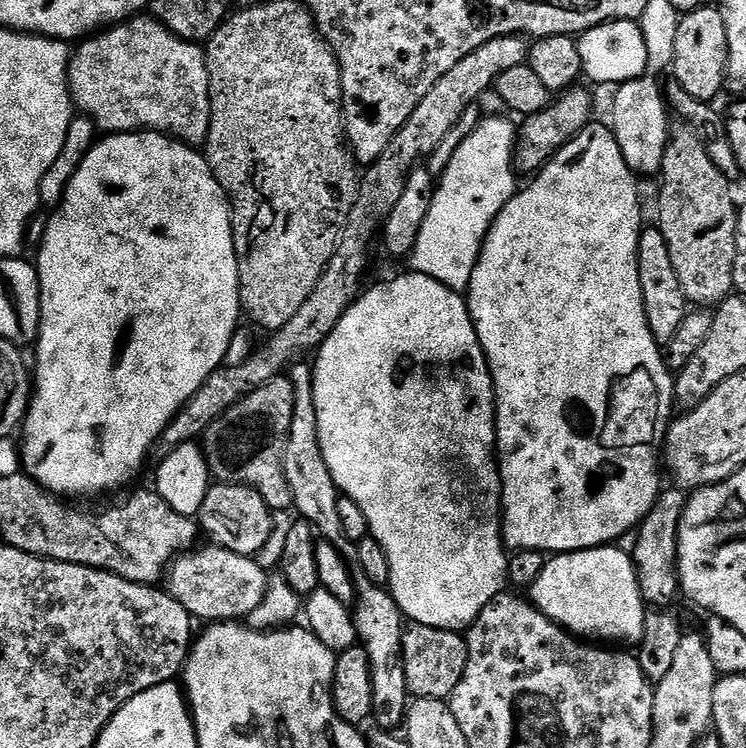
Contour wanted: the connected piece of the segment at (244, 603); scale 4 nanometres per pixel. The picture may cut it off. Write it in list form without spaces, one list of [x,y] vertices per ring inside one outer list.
[[[213,544],[207,547],[183,553],[172,562],[166,574],[166,590],[197,621],[243,621],[265,596],[269,575],[253,557],[236,555]]]

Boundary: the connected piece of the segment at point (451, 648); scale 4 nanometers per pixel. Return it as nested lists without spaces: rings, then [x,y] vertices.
[[[409,623],[404,628],[402,662],[406,674],[406,686],[413,697],[447,701],[454,694],[458,682],[462,682],[467,661],[468,642],[461,633],[414,623]]]

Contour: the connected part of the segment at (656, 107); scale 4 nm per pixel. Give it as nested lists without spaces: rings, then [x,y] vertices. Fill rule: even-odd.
[[[645,74],[619,85],[615,92],[609,121],[615,141],[633,173],[655,177],[659,175],[671,132],[670,114],[664,103],[663,89],[655,77]]]

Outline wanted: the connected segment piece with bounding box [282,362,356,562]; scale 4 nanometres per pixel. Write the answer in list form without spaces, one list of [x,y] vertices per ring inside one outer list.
[[[296,362],[290,368],[290,379],[296,395],[292,429],[283,441],[282,470],[286,474],[286,482],[290,486],[292,508],[298,513],[299,519],[304,520],[312,527],[317,537],[328,540],[340,552],[344,561],[352,562],[356,558],[356,545],[350,543],[340,533],[342,526],[338,519],[338,502],[342,495],[336,487],[330,468],[322,458],[322,446],[318,438],[318,420],[314,410],[312,394],[312,368],[304,362]]]

